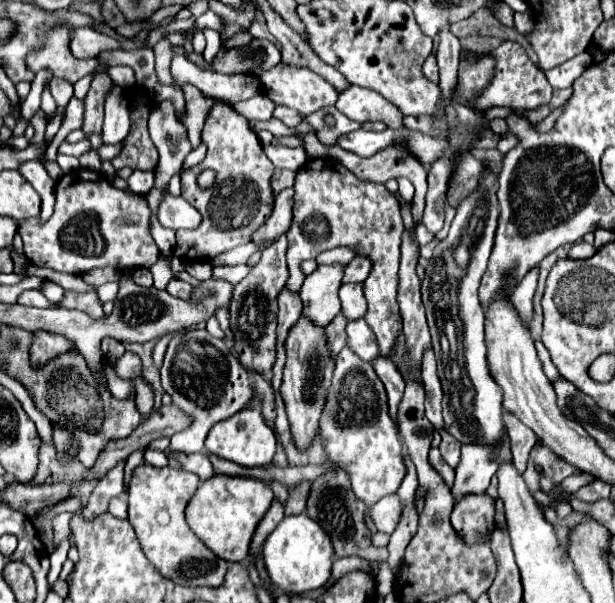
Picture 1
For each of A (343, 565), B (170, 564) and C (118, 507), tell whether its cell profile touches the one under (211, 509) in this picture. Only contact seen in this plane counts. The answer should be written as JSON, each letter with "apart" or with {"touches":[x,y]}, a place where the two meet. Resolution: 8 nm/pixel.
{"A":"apart","B":{"touches":[195,533]},"C":"apart"}

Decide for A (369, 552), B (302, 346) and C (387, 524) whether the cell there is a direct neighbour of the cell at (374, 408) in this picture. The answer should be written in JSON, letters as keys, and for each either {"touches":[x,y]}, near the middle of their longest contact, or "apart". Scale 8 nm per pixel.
{"A":{"touches":[351,486]},"B":{"touches":[326,396]},"C":{"touches":[381,498]}}

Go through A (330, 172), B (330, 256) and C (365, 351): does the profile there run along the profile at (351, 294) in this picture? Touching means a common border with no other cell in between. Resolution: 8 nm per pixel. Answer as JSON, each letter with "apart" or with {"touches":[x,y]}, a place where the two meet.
{"A":{"touches":[365,299]},"B":"apart","C":{"touches":[355,320]}}

